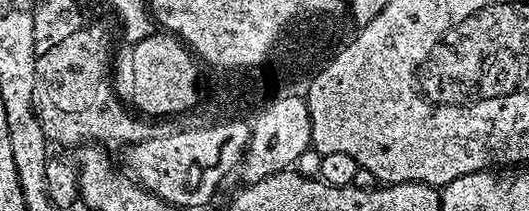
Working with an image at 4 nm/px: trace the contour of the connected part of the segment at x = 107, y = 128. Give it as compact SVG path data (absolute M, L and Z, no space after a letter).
M83 25L61 44L49 48L49 52L38 55L35 60L35 87L33 88L35 115L41 120L48 143L59 146L75 146L78 142L134 142L147 141L153 130L146 117L136 116L119 103L115 86L111 83L111 38L103 26Z

